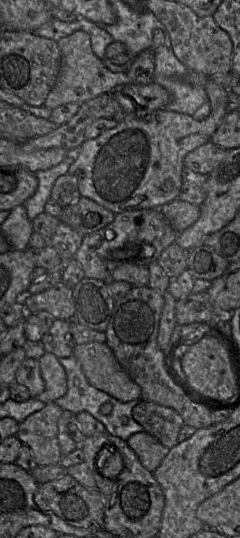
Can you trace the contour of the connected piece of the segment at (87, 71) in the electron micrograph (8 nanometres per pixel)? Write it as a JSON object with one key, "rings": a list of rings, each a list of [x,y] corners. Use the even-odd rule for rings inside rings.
{"rings":[[[75,31],[57,41],[61,55],[61,65],[57,81],[50,90],[44,106],[54,109],[66,103],[83,103],[104,93],[112,93],[123,85],[129,84],[127,73],[115,73],[107,69],[91,47],[90,36],[85,31]]]}

